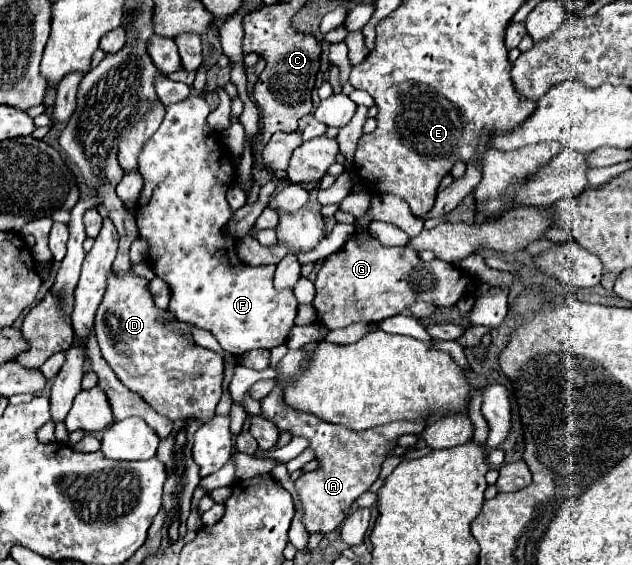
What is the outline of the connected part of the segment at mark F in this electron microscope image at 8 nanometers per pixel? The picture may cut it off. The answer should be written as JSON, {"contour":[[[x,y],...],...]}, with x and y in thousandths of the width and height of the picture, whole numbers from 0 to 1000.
{"contour":[[[299,168],[299,175],[264,189],[255,225],[229,253],[220,274],[220,306],[226,310],[229,327],[217,366],[217,398],[220,412],[239,427],[236,465],[242,469],[245,487],[274,508],[267,547],[283,568],[334,586],[356,621],[378,632],[397,618],[432,618],[451,611],[460,582],[467,579],[473,536],[460,512],[435,512],[432,483],[437,469],[386,469],[375,455],[372,427],[353,416],[356,395],[369,381],[356,352],[356,338],[372,324],[372,292],[369,281],[359,278],[350,242],[331,228],[331,200],[334,189],[318,168]]]}

